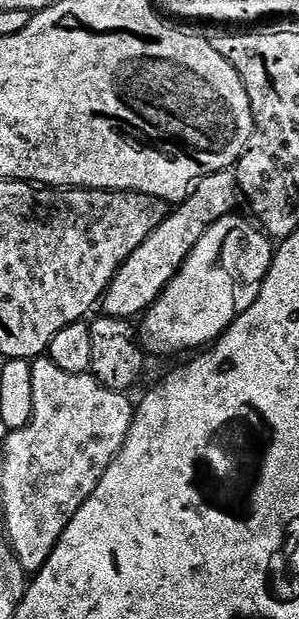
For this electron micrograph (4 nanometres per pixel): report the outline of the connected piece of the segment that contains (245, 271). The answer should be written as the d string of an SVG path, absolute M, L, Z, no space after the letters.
M237 216L221 217L203 231L203 239L195 243L181 270L140 318L139 340L146 354L212 346L231 328L237 315L255 303L273 262L275 245L248 216Z

